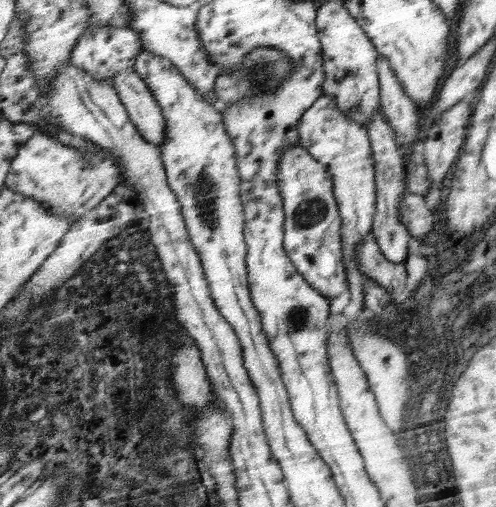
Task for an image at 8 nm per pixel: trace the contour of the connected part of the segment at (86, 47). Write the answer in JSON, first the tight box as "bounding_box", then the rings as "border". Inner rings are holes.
{"bounding_box":[71,21,143,80],"border":[[[87,21],[87,28],[84,28],[81,40],[77,42],[75,52],[71,58],[71,63],[76,68],[82,68],[84,73],[100,79],[114,80],[114,75],[118,75],[124,68],[131,68],[135,65],[139,52],[143,50],[143,43],[139,34],[132,28],[114,28],[113,26],[91,26]]]}

